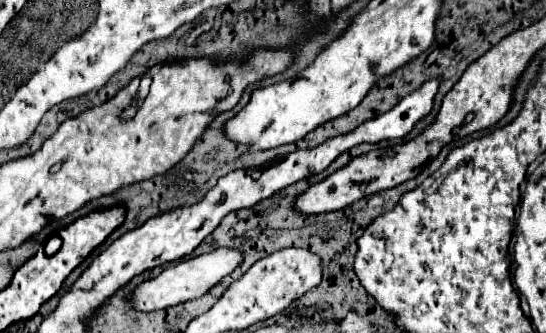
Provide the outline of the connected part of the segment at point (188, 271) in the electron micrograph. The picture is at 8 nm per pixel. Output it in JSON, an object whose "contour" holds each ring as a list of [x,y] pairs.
{"contour":[[[215,248],[207,254],[189,258],[189,260],[181,260],[181,262],[165,268],[157,278],[151,278],[151,280],[139,284],[131,296],[131,304],[137,310],[151,312],[151,310],[163,310],[169,306],[177,306],[179,302],[199,298],[209,288],[219,284],[225,276],[229,276],[241,262],[243,262],[243,254],[237,248]]]}

